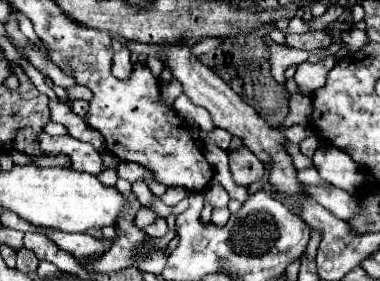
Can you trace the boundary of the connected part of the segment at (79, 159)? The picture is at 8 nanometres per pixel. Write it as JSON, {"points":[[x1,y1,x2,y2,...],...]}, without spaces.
{"points":[[40,133,38,145,46,157,66,155,70,159,70,169,74,171,86,171,94,175,102,171,102,155,90,143,78,141,72,135,52,137,48,133]]}

